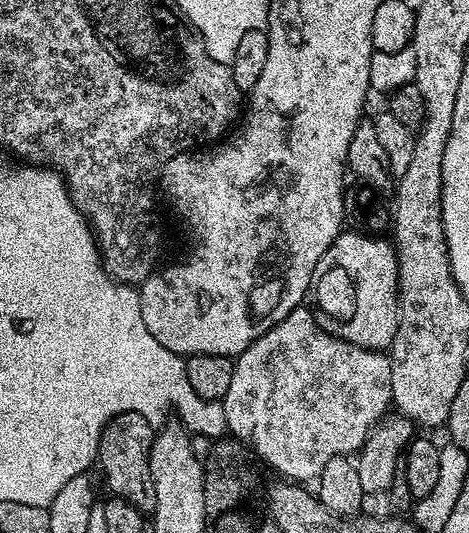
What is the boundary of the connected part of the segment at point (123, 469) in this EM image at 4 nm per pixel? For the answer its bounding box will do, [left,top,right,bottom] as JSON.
[96,411,155,513]

